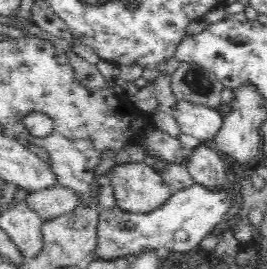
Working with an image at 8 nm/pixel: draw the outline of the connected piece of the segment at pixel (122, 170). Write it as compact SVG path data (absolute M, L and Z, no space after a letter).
M144 162L116 164L108 170L106 182L114 188L116 208L130 214L154 212L172 196L160 172Z

